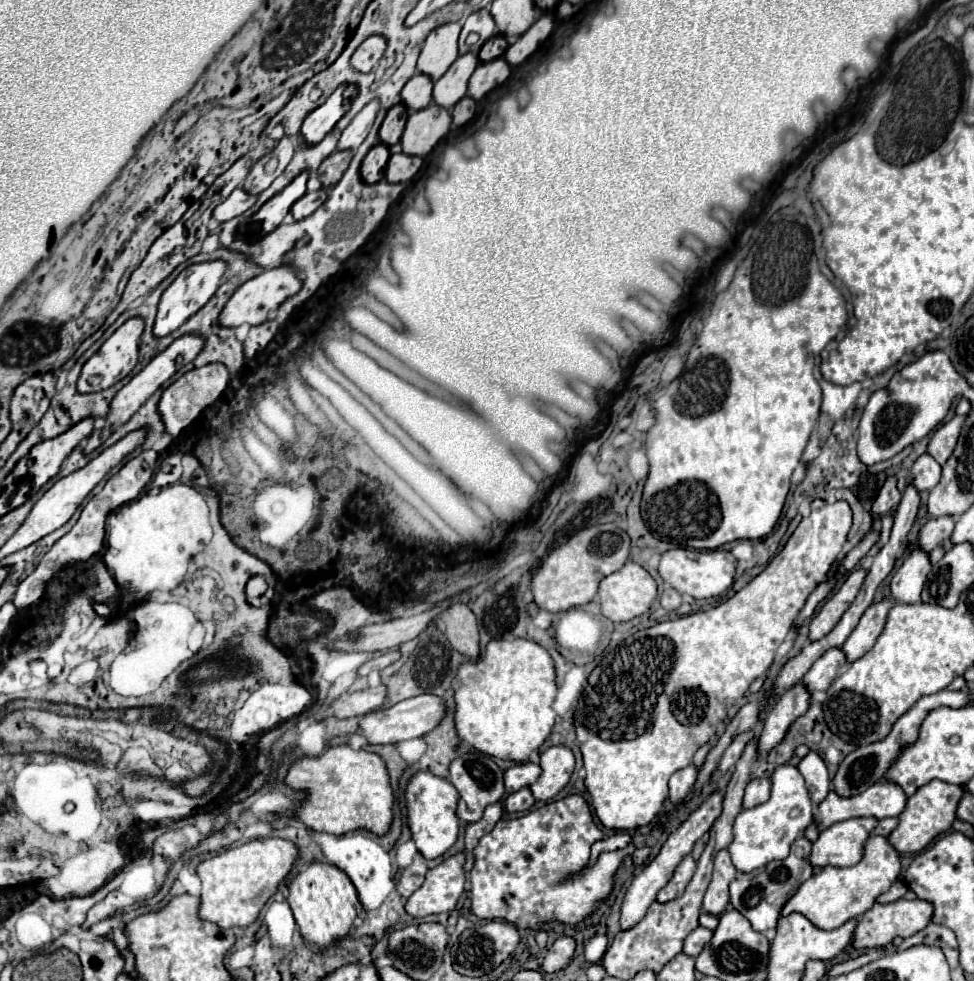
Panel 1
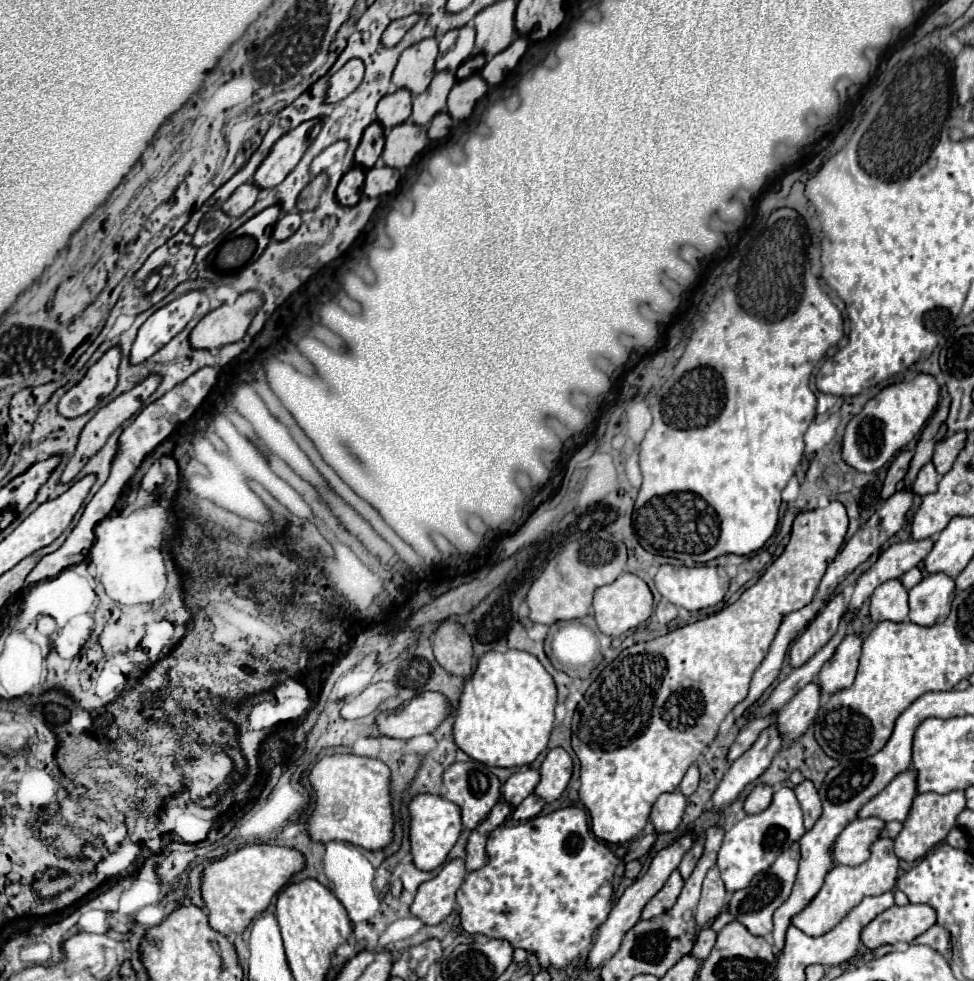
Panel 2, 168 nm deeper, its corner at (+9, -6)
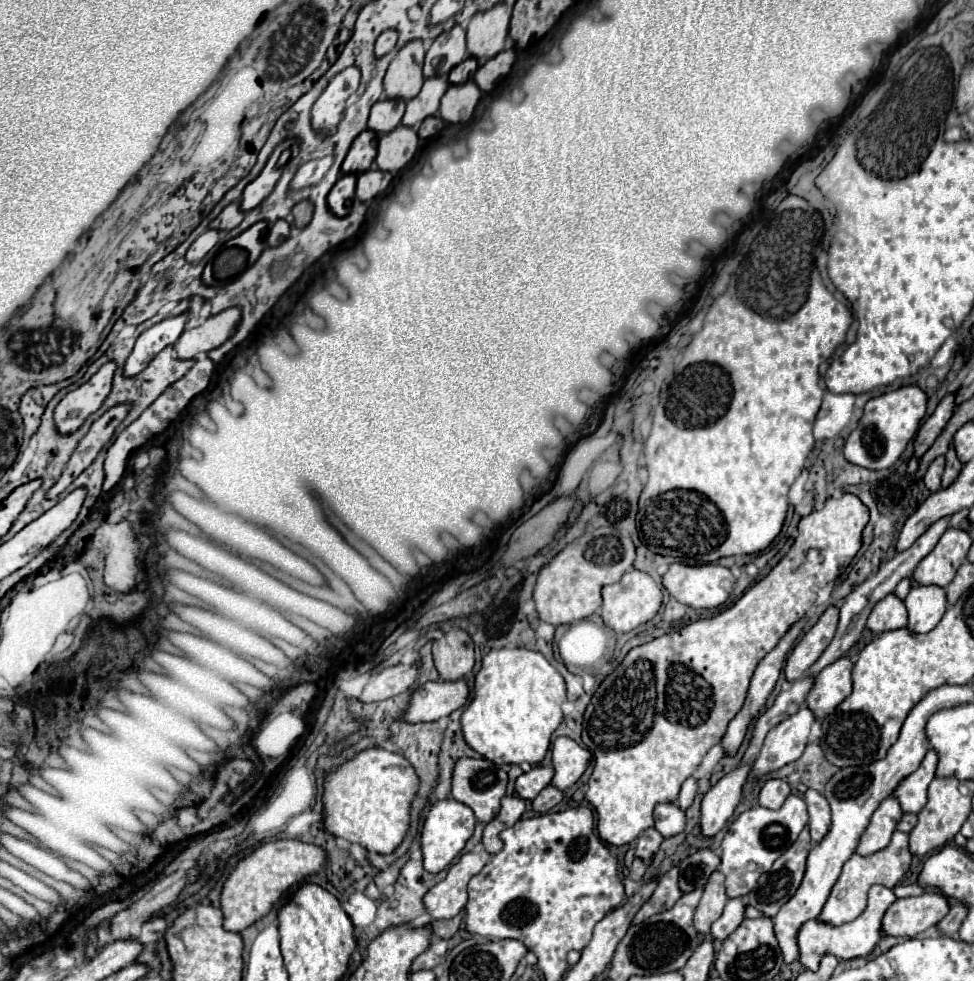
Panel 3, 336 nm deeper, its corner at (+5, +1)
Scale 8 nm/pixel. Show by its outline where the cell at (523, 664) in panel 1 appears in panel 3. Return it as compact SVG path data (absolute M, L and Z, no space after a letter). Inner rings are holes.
M522 647L492 649L482 659L482 669L476 675L476 683L474 683L474 697L468 703L466 711L462 713L464 739L474 751L478 751L488 761L494 761L496 765L506 765L506 763L520 765L522 761L536 765L544 759L550 747L550 737L562 723L560 707L564 701L566 701L564 679L558 673L558 669L546 661L542 653L522 649Z

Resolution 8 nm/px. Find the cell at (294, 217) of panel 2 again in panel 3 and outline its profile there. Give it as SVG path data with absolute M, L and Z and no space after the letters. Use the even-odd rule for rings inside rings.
M284 219L276 221L276 223L270 227L270 233L268 233L268 237L266 237L266 245L268 245L268 247L280 245L280 243L288 237L288 233L290 233L290 225L288 225Z

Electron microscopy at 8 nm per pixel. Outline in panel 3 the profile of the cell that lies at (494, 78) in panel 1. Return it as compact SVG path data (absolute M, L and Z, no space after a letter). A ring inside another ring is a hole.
M474 81L450 85L440 101L440 119L444 123L466 123L480 99L480 89Z

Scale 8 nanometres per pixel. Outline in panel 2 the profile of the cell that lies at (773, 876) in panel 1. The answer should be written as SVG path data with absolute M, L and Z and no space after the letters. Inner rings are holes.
M792 844L786 852L782 852L776 858L776 862L766 872L760 872L758 876L754 876L754 880L750 882L748 888L732 894L730 904L728 904L728 912L740 924L744 924L750 934L764 938L772 932L772 914L790 896L792 886L796 884L796 876L798 876L798 862L800 862L800 848L798 848L798 844Z

